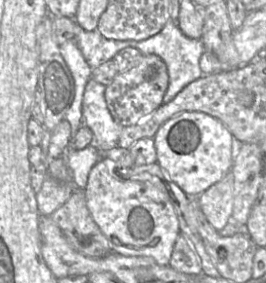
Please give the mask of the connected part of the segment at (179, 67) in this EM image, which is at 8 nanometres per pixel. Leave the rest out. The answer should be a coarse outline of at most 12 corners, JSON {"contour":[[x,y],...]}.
{"contour":[[178,20],[145,40],[131,40],[143,55],[167,66],[163,103],[206,76],[202,39],[183,34]]}

